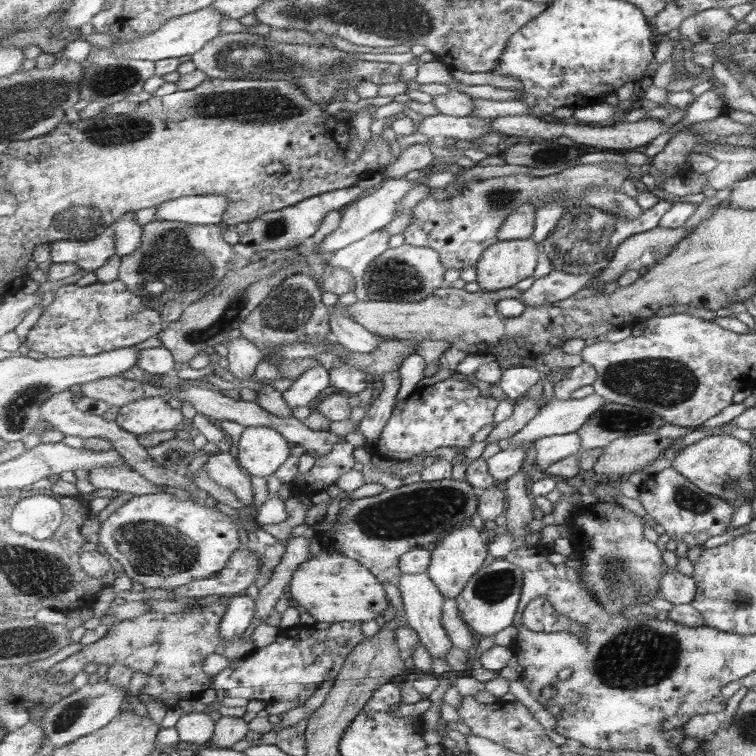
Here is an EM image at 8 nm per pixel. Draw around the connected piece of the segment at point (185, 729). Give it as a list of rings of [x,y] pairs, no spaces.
[[[204,712],[186,713],[176,723],[181,741],[201,747],[211,745],[215,729],[216,721]]]

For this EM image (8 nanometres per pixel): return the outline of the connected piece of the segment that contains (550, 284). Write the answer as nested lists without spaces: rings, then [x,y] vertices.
[[[555,268],[534,281],[531,287],[524,292],[524,302],[530,305],[542,305],[562,301],[571,295],[578,294],[586,286],[592,285],[599,274],[594,273],[569,274]]]

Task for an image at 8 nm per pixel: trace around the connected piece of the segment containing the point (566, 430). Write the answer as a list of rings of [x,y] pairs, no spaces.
[[[592,393],[582,399],[559,400],[556,397],[537,411],[521,433],[511,438],[510,447],[523,441],[537,442],[547,436],[572,434],[589,422],[589,416],[601,410],[608,398]]]

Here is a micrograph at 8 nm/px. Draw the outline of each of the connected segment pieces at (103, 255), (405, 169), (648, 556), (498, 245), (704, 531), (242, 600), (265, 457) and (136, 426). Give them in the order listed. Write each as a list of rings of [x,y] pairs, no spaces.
[[[115,226],[94,239],[54,240],[50,242],[53,263],[75,263],[85,270],[97,270],[107,264],[107,260],[116,254]]]
[[[415,143],[404,149],[397,159],[397,162],[387,165],[384,178],[403,178],[405,174],[413,170],[421,171],[434,164],[436,156],[431,152],[429,145],[425,143]]]
[[[599,502],[587,506],[575,507],[570,513],[566,527],[569,529],[569,540],[574,548],[574,552],[580,556],[580,562],[583,563],[583,570],[580,571],[582,585],[592,591],[592,595],[608,610],[611,614],[622,614],[625,618],[631,620],[637,616],[631,609],[633,604],[641,602],[649,606],[652,598],[661,596],[662,590],[660,584],[664,575],[663,568],[663,550],[647,540],[643,534],[647,520],[645,517],[633,514],[631,510],[621,506],[619,502]]]
[[[527,240],[499,241],[490,246],[477,263],[480,290],[498,291],[517,286],[535,274],[541,244]]]
[[[672,467],[650,476],[641,484],[640,490],[639,501],[645,508],[649,520],[661,524],[664,532],[672,540],[685,542],[689,548],[699,545],[703,547],[710,538],[727,532],[737,509],[731,502],[703,492]]]
[[[245,594],[231,596],[227,599],[228,610],[220,624],[220,633],[224,640],[235,640],[253,624],[256,598]]]
[[[247,427],[238,445],[238,462],[253,478],[266,479],[291,458],[298,450],[292,450],[289,440],[272,427]]]
[[[142,398],[141,400],[120,407],[118,417],[115,421],[121,425],[123,429],[141,437],[143,434],[175,430],[177,424],[183,424],[185,420],[186,419],[183,418],[183,412],[177,410],[177,408],[171,408],[167,400],[163,400],[163,398]]]

